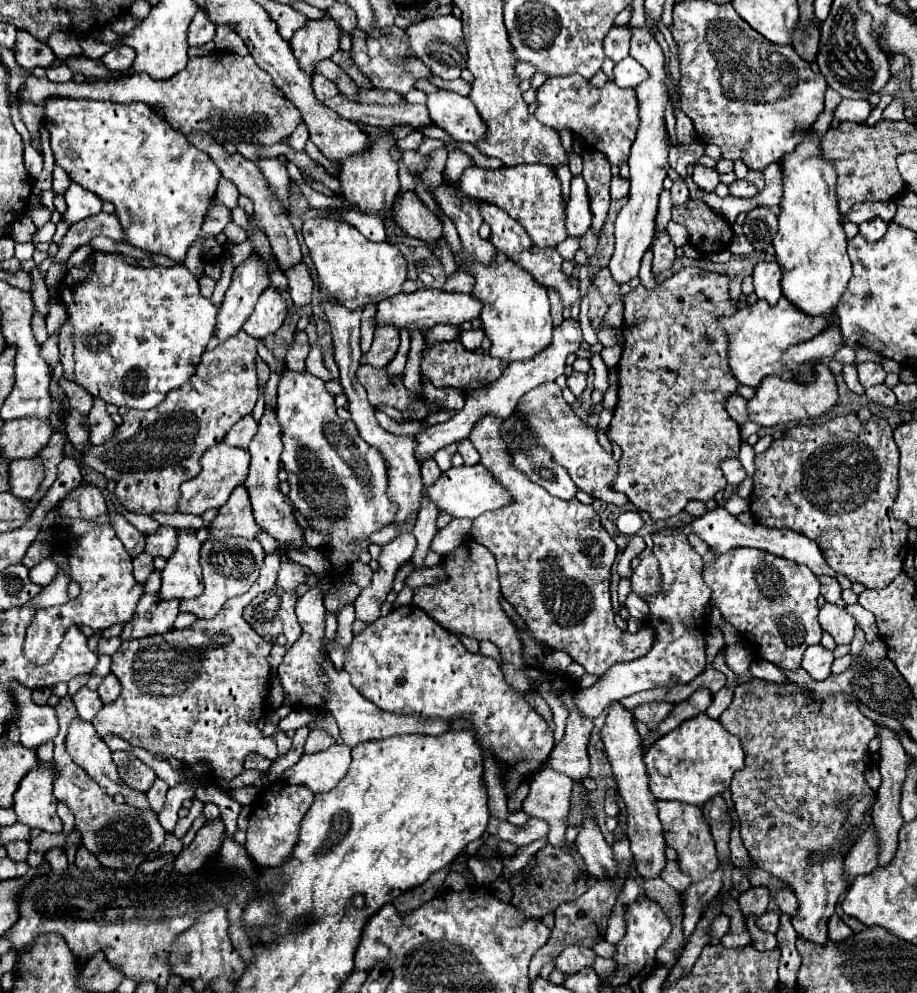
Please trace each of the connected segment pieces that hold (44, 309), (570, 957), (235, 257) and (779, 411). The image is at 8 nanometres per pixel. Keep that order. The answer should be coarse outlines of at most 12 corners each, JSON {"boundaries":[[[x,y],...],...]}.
{"boundaries":[[[38,269],[32,271],[34,305],[44,317],[48,315],[50,293],[46,291],[44,277]],[[582,945],[566,947],[556,969],[574,973],[592,965],[596,953]],[[247,236],[230,251],[236,267],[250,256],[253,247]],[[818,363],[810,385],[762,379],[746,403],[756,425],[820,417],[838,399],[834,373]]]}

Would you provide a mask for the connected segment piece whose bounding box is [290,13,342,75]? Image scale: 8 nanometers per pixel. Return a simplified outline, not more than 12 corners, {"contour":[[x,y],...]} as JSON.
{"contour":[[328,13],[308,19],[290,39],[312,75],[338,51],[342,29]]}

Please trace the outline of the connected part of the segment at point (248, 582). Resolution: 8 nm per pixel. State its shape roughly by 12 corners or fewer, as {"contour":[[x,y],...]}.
{"contour":[[258,543],[202,545],[204,593],[180,611],[212,619],[258,579]]}

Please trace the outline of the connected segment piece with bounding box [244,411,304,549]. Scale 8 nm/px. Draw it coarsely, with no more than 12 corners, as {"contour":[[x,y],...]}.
{"contour":[[266,411],[244,481],[256,523],[286,549],[304,545],[280,491],[280,425]]}

